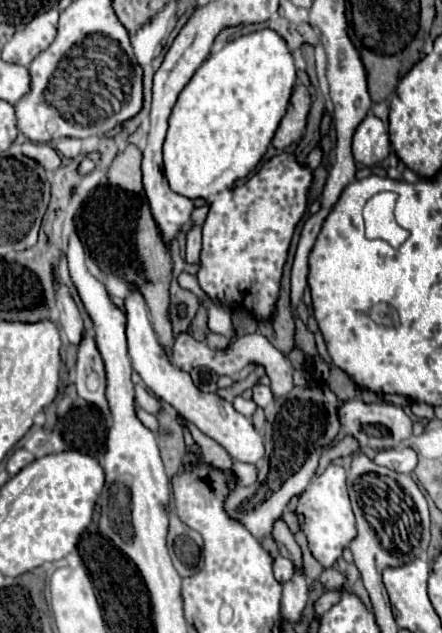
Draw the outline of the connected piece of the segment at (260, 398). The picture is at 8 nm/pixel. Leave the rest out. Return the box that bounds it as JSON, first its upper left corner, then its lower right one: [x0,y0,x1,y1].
[253,385,273,405]

